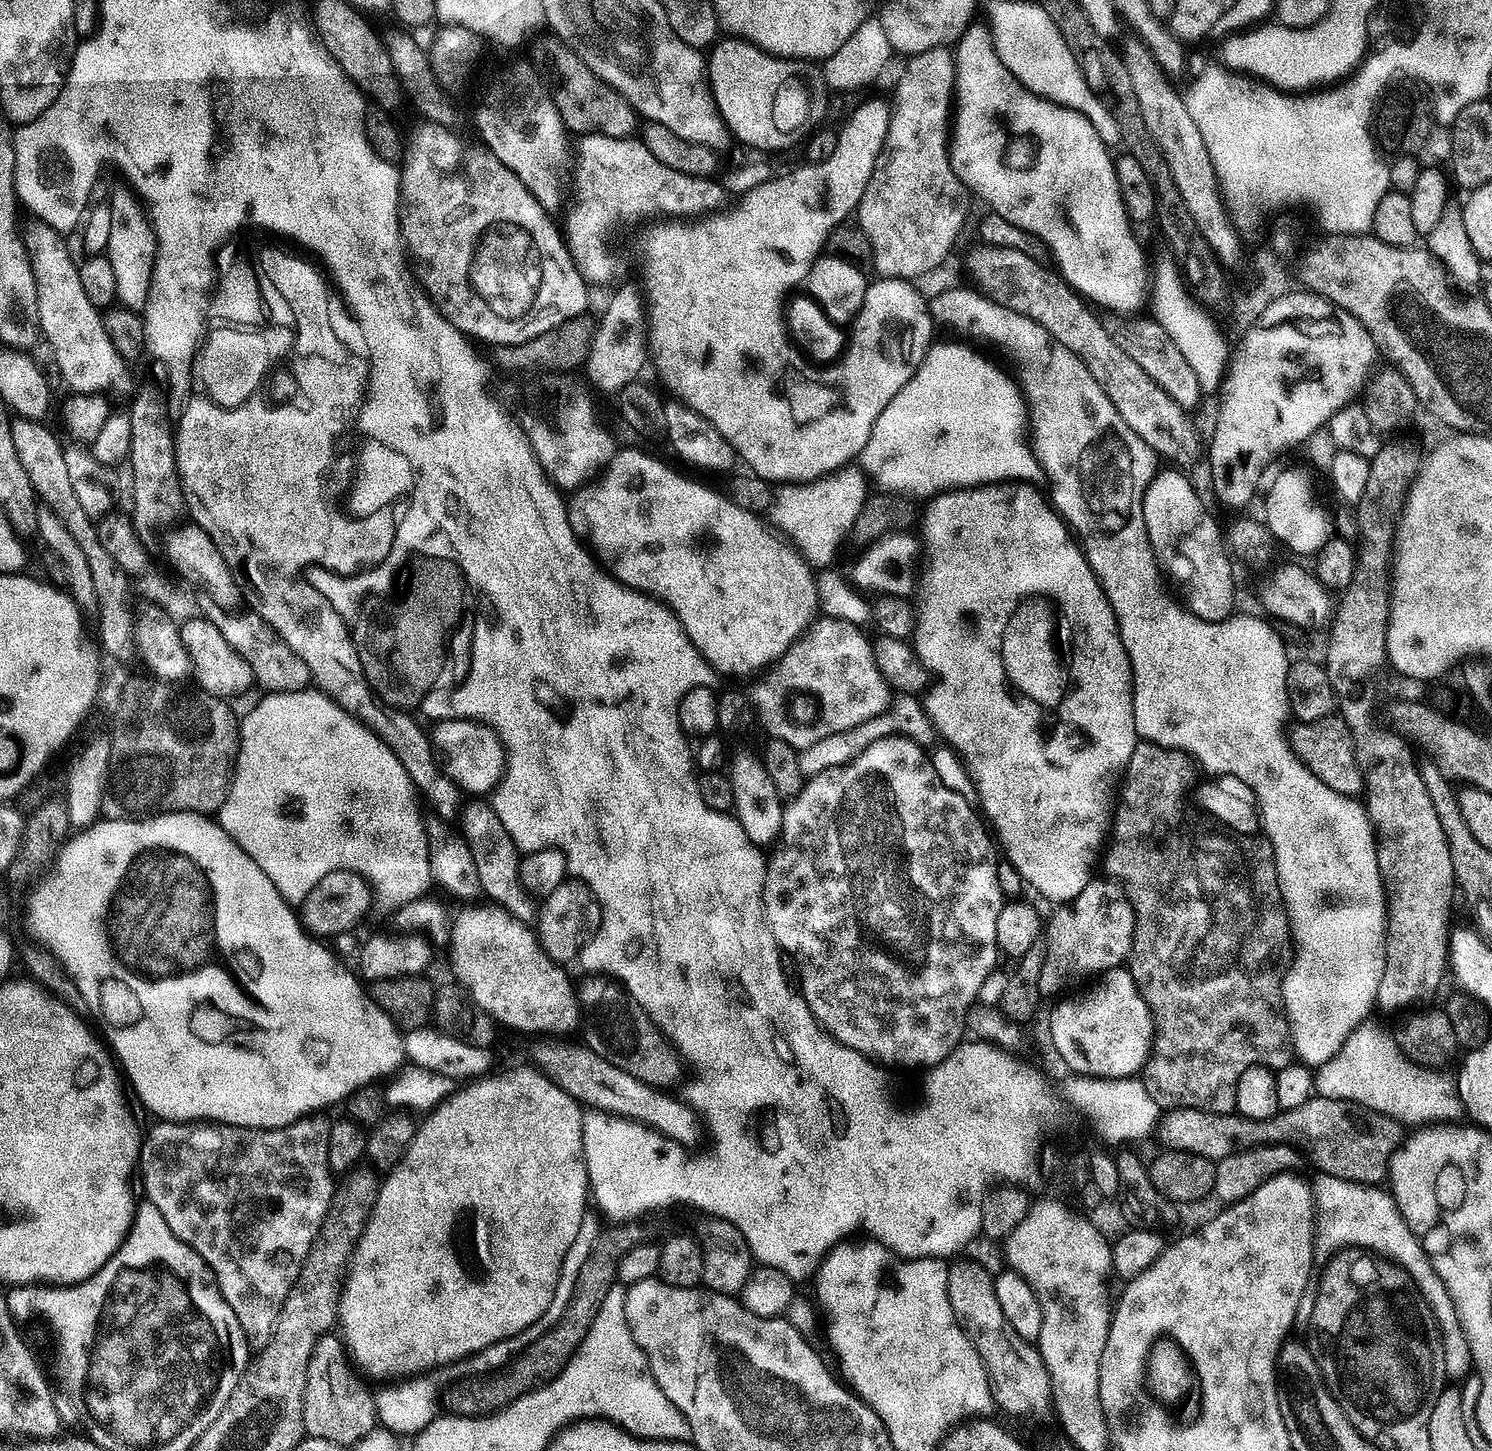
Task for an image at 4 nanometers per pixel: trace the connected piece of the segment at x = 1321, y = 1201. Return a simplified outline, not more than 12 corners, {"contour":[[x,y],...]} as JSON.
{"contour":[[1311,1181],[1312,1263],[1345,1248],[1397,1264],[1436,1319],[1445,1377],[1473,1371],[1446,1282],[1391,1191]]}

